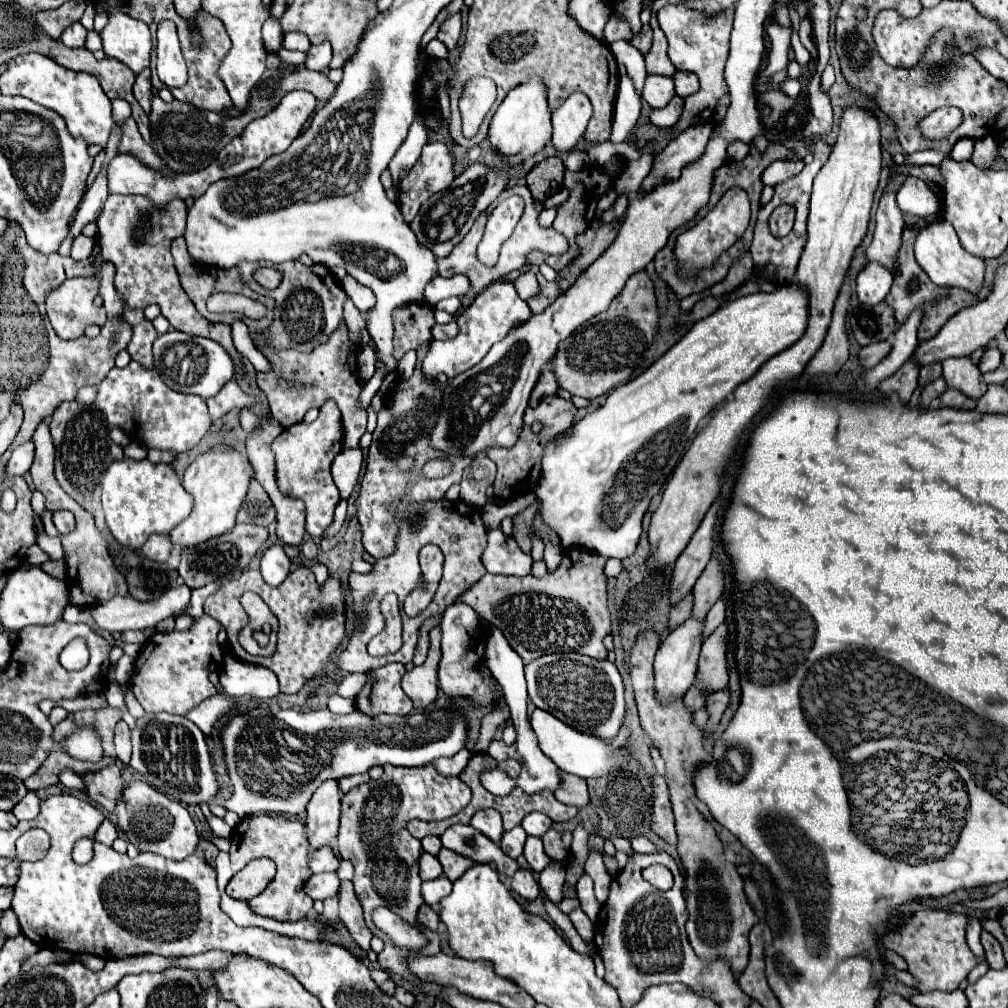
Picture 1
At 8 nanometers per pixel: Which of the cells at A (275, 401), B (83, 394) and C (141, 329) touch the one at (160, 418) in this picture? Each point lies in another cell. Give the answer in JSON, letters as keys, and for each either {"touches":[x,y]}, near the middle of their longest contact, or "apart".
{"A":"apart","B":{"touches":[96,394]},"C":{"touches":[141,364]}}

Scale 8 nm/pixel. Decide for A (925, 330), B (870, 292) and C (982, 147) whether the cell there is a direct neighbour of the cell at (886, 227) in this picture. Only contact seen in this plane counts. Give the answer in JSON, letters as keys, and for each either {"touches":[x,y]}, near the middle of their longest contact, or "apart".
{"A":{"touches":[898,251]},"B":{"touches":[883,265]},"C":"apart"}

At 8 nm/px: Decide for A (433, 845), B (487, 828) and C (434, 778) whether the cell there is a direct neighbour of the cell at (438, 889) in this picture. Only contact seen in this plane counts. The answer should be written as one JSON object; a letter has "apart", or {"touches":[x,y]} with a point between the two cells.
{"A":"apart","B":"apart","C":{"touches":[421,894]}}

